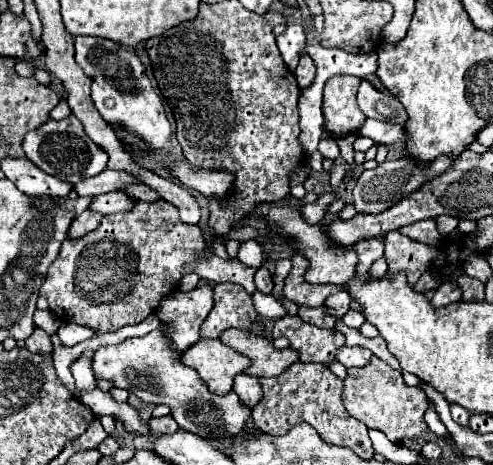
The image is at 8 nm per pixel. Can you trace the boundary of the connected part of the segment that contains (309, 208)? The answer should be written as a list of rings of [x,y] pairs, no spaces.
[[[327,192],[327,194],[319,196],[317,202],[301,206],[300,211],[303,220],[307,220],[309,224],[317,224],[317,222],[321,222],[321,218],[323,218],[325,212],[327,212],[327,206],[329,206],[333,200],[335,200],[333,192]]]

